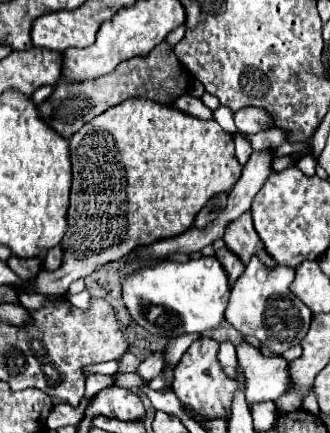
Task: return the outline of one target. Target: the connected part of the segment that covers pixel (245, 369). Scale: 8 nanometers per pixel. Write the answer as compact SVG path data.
M241 341L237 345L239 369L247 385L247 403L277 401L291 389L289 361L283 357L265 357L257 347Z

